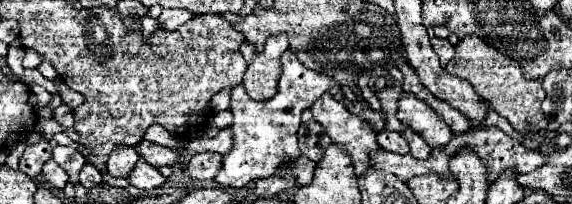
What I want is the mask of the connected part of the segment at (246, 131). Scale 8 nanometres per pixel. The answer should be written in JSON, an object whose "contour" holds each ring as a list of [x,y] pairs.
{"contour":[[[293,50],[283,52],[281,56],[283,74],[279,78],[277,94],[271,100],[257,102],[247,96],[243,86],[235,86],[231,90],[231,112],[233,112],[233,148],[223,156],[223,166],[219,174],[215,176],[215,182],[219,186],[231,186],[241,188],[251,180],[273,176],[277,166],[283,160],[295,160],[299,158],[297,148],[297,130],[301,126],[301,112],[305,108],[311,108],[313,102],[329,92],[331,78],[325,74],[313,72],[305,68]]]}

